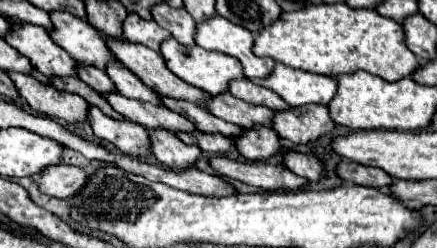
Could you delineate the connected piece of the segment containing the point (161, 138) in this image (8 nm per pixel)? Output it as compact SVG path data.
M148 129L150 135L150 153L166 167L192 167L200 155L196 145L182 143L172 131L166 129Z

